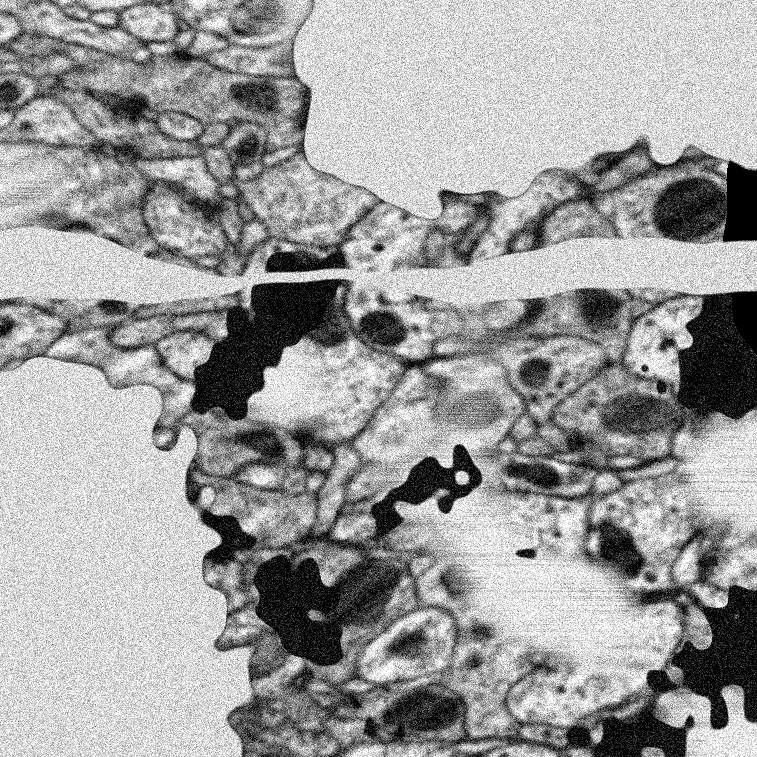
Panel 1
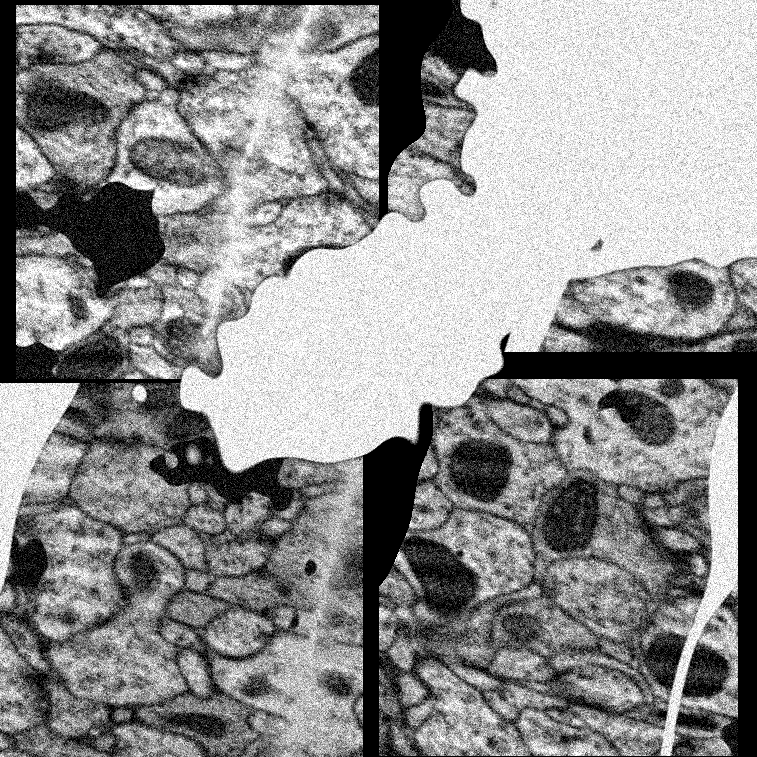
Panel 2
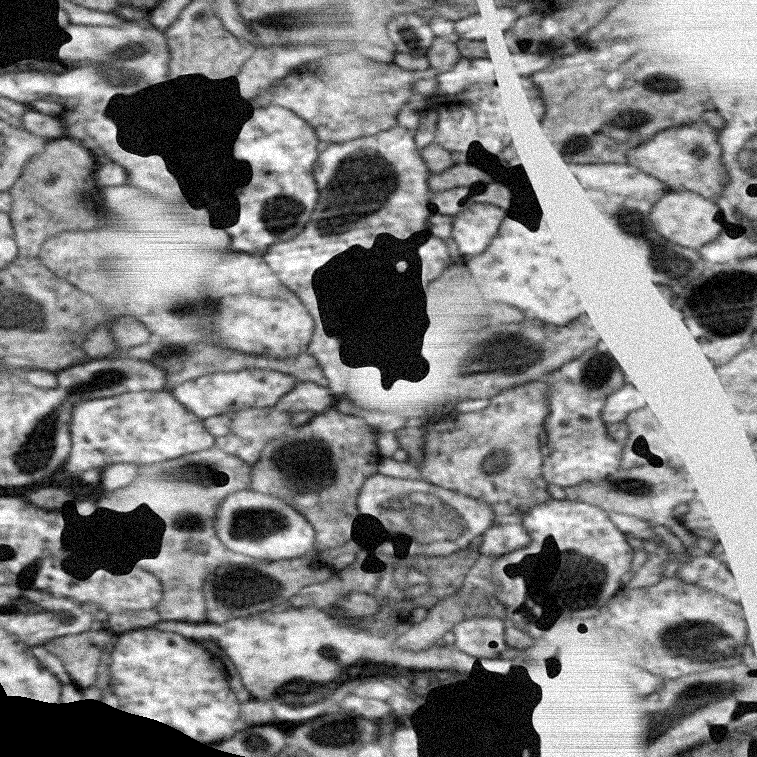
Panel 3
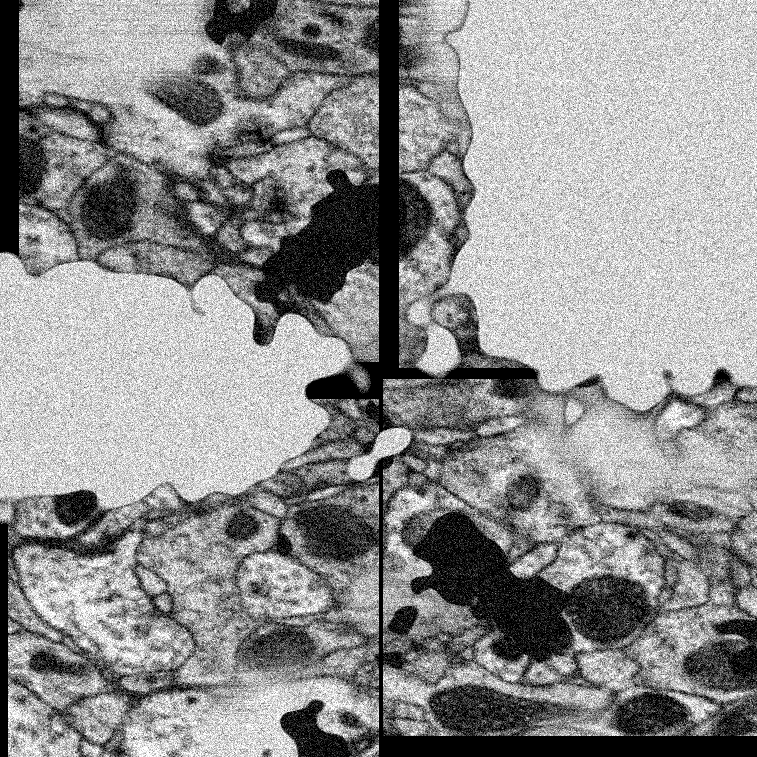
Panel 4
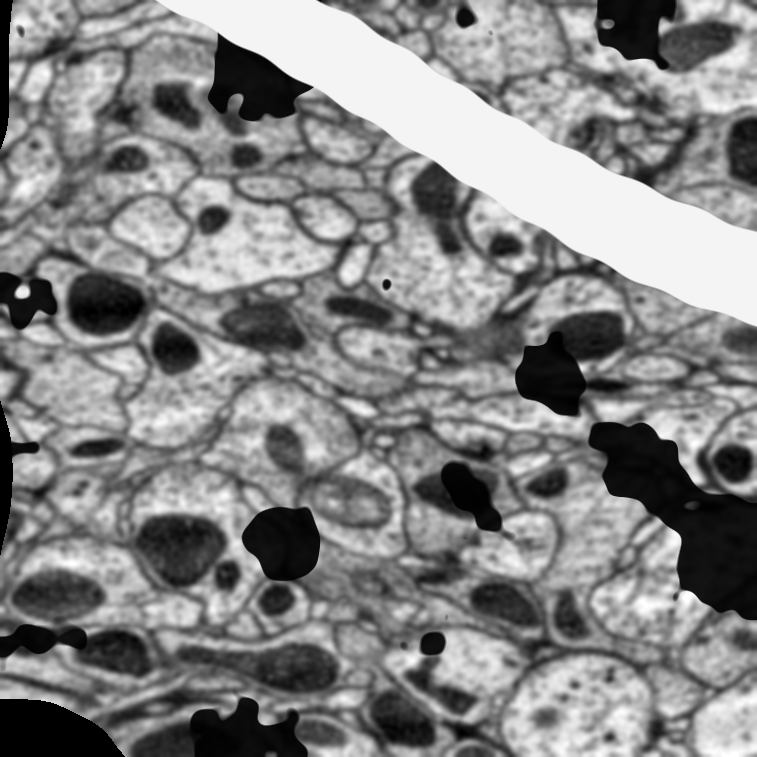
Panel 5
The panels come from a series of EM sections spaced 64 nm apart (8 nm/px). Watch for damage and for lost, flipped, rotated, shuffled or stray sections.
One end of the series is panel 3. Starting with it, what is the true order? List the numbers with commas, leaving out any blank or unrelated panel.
3, 1, 4, 5, 2

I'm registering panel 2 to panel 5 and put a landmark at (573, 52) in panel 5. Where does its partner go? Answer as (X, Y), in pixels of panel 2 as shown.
(66, 485)

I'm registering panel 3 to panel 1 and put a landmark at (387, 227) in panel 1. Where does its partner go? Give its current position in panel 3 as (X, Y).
(271, 133)

